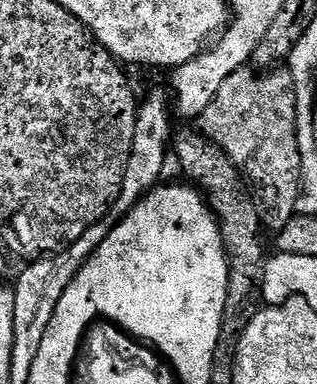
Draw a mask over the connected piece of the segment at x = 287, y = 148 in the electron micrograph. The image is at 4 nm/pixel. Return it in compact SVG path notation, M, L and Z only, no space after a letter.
M243 68L232 72L232 76L220 84L216 100L204 108L200 132L209 142L229 154L233 162L244 168L245 177L262 189L260 221L263 227L272 232L284 229L295 216L296 196L300 192L300 148L296 148L296 88L289 69L275 68L269 72L259 72L253 68Z

